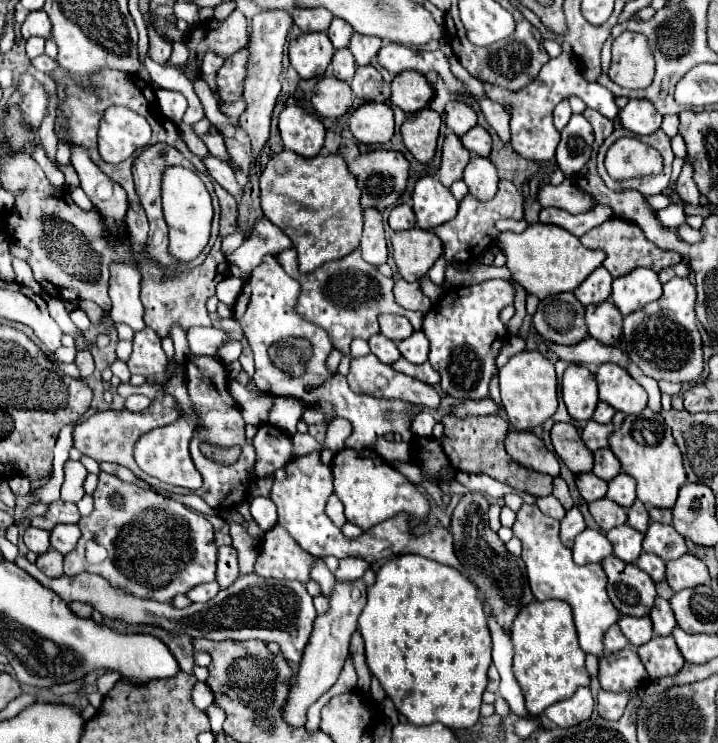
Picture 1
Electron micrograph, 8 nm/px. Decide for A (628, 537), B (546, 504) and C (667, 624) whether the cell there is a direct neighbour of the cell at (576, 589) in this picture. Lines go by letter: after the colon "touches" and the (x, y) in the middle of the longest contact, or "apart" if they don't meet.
A: apart
B: touches (545, 513)
C: apart

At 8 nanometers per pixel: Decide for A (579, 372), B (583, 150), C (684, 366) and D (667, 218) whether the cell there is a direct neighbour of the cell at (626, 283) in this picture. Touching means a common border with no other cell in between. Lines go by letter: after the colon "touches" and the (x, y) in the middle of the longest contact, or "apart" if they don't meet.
A: apart
B: apart
C: touches (646, 303)
D: apart

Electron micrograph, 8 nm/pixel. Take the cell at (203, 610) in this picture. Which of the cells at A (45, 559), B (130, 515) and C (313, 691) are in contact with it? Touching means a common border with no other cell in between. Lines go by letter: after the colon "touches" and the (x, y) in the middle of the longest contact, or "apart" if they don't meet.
A: touches (45, 573)
B: touches (117, 587)
C: touches (308, 639)

